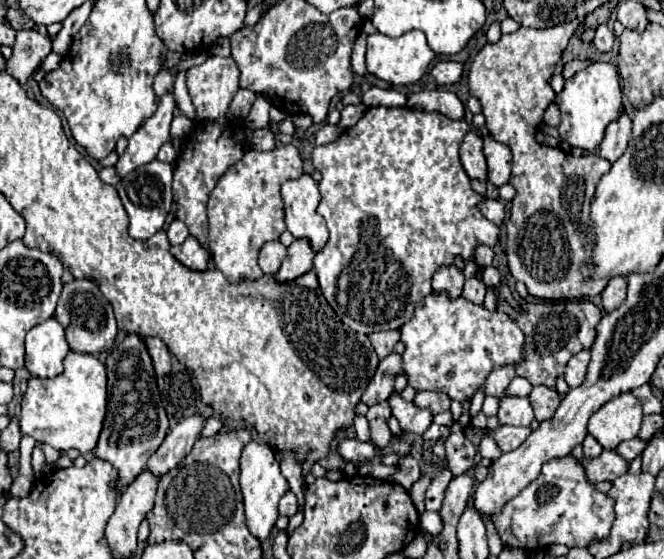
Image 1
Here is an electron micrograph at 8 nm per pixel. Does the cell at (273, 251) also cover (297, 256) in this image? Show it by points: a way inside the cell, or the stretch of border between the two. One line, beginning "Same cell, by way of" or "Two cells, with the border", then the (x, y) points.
Two cells, with the border (271, 275), (275, 274), (280, 269), (282, 262), (285, 260), (285, 257), (287, 256), (287, 247)

